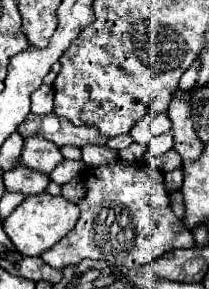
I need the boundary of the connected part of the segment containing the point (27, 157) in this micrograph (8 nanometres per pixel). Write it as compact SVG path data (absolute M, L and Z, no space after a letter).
M33 135L25 139L25 149L21 155L21 163L29 169L41 171L45 175L51 175L51 171L63 161L61 151L57 149L57 145L53 145L51 141L47 141L41 135Z

